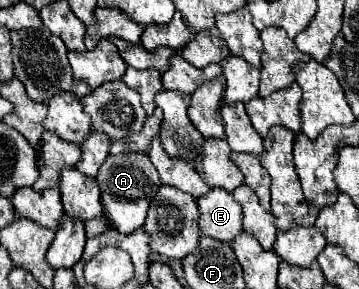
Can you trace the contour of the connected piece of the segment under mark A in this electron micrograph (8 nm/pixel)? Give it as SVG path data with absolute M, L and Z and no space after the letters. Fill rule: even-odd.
M121 153L121 155L109 155L105 159L105 163L99 167L97 173L97 185L101 189L101 203L103 203L103 211L107 221L111 223L113 229L117 229L119 233L131 233L135 229L139 229L145 221L147 209L151 199L155 197L157 189L161 187L159 175L153 167L153 163L149 161L147 153Z

